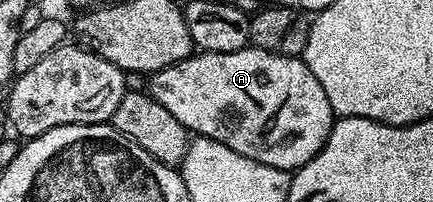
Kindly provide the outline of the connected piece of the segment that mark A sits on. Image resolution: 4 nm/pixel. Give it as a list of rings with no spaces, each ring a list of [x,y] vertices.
[[[248,46],[236,52],[204,52],[199,50],[190,56],[186,56],[181,62],[177,62],[173,66],[165,66],[165,70],[150,73],[148,80],[151,81],[145,85],[145,88],[149,95],[161,106],[165,106],[165,110],[169,110],[169,114],[173,114],[173,118],[177,118],[177,122],[181,122],[181,126],[185,126],[188,133],[195,136],[208,136],[211,140],[229,146],[229,150],[237,150],[237,154],[245,154],[245,158],[253,158],[265,166],[273,166],[274,168],[294,170],[305,166],[305,162],[309,162],[323,149],[323,144],[331,133],[331,126],[337,119],[329,106],[329,98],[325,98],[325,90],[321,87],[321,82],[317,82],[317,78],[313,78],[309,66],[302,58],[273,54],[260,48]]]

